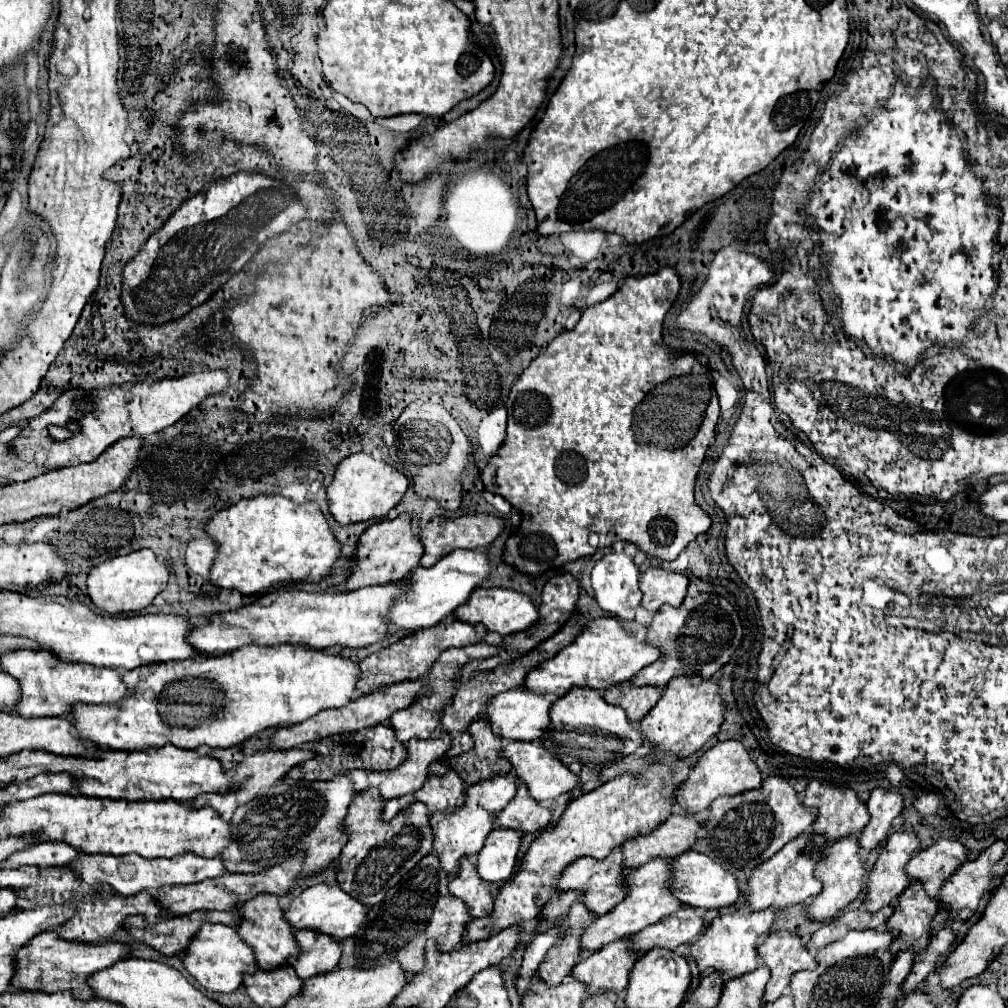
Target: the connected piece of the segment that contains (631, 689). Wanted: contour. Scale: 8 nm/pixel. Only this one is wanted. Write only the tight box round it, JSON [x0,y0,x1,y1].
[604,682,662,722]

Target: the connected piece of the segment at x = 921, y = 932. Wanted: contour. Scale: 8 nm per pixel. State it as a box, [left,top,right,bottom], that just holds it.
[886,882,938,954]

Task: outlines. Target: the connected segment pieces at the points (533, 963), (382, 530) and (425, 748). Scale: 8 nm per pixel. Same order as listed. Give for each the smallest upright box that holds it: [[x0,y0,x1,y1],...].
[[516,926,564,996],[344,514,422,590],[370,736,448,800]]

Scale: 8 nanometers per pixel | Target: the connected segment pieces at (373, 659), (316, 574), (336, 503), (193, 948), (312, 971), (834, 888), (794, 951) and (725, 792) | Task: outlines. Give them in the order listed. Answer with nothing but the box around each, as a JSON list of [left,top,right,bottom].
[[356,620,486,694],[206,496,340,596],[328,452,408,526],[182,924,258,992],[288,934,342,980],[806,838,868,922],[758,932,816,1004],[676,740,762,814]]

